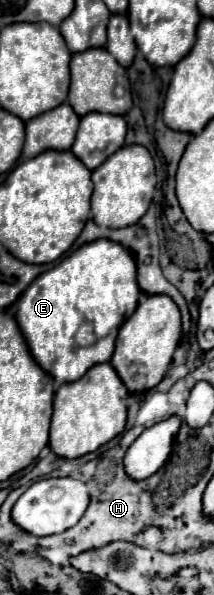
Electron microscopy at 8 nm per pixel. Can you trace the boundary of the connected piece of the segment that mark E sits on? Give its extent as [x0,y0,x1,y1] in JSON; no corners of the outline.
[17,238,139,382]

